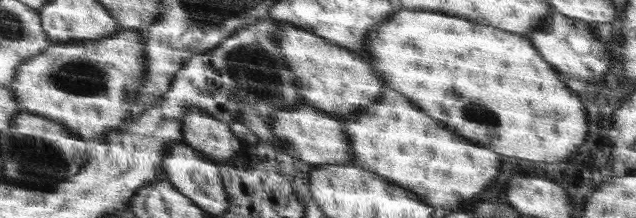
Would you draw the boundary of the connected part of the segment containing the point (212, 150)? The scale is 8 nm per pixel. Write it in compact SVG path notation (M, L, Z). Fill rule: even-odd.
M201 109L185 111L182 131L183 141L191 148L222 164L231 162L242 146L229 126L211 118Z

